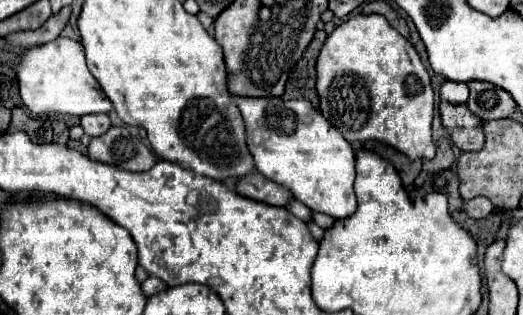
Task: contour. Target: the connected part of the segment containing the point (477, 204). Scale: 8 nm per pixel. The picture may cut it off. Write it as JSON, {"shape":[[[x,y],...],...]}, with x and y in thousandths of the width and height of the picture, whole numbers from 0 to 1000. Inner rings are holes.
{"shape":[[[910,625],[910,632],[895,638],[895,644],[887,644],[887,670],[891,670],[891,683],[902,689],[902,695],[922,695],[922,689],[937,683],[941,663],[945,663],[945,657],[941,657],[941,644],[937,644],[929,625]]]}

